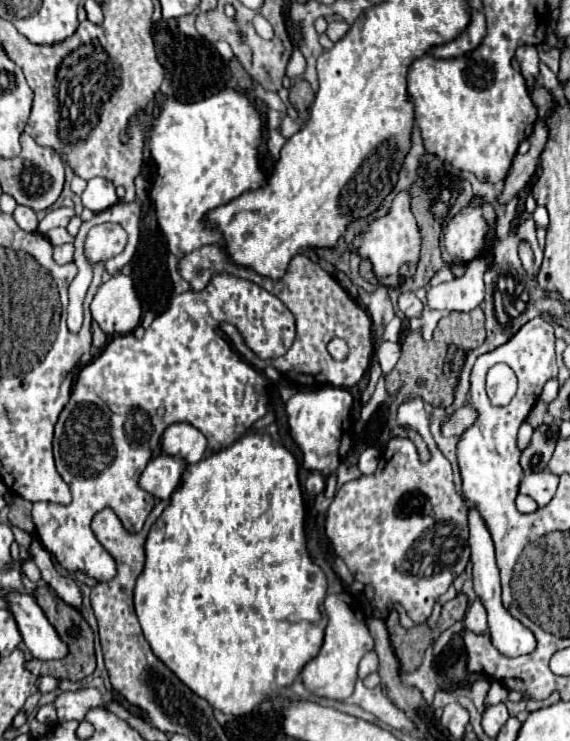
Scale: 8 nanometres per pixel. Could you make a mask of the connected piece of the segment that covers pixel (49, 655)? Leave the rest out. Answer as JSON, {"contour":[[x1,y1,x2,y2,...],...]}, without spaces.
{"contour":[[10,593,8,601,22,639,36,659,50,661,64,659,68,655,68,645,58,637,56,629,50,625,44,611,30,595]]}

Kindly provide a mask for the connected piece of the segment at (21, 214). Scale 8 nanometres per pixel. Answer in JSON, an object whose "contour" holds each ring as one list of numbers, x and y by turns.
{"contour":[[18,205,16,211,14,211,14,219,16,219,18,227,28,231,28,233,34,233,38,229,38,217,36,217,36,213,30,207]]}

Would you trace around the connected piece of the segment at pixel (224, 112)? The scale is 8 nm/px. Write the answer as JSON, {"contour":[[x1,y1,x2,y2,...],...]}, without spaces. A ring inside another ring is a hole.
{"contour":[[228,87,194,103,182,103,176,97,170,97,162,103,158,115,150,115,146,109,138,109,138,121,144,135,144,149,156,163,156,179,152,183,150,197,154,201,156,221,166,237,168,249,176,257,184,257,186,253,192,253,204,245,218,243,222,239,222,233,204,223,206,213,234,201,246,191,266,187,266,175,262,173,258,163,258,147,262,145,264,129,264,119,260,111,246,97,246,93]]}

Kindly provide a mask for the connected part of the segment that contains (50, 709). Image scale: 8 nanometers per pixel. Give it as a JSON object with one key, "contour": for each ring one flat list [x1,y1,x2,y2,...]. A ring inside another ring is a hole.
{"contour":[[42,705,36,713,36,719,44,725,56,725,58,723,58,717,56,717,56,709,54,705]]}

